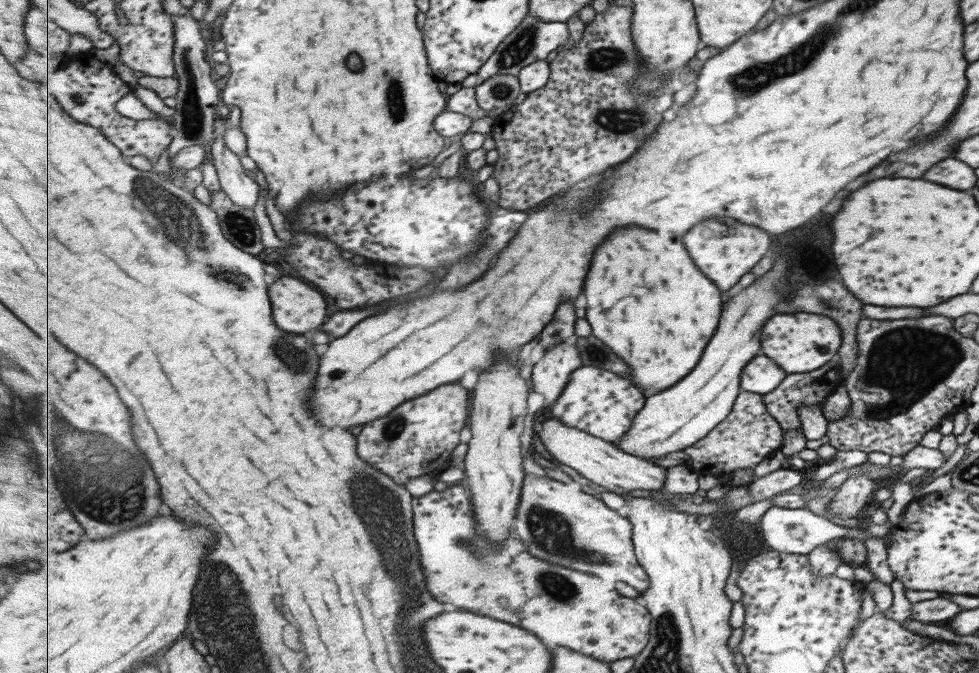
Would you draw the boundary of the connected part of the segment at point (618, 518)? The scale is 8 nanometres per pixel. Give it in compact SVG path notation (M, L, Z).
M526 474L525 486L521 492L521 504L517 510L517 520L515 533L525 542L525 550L541 560L594 574L608 582L625 582L635 588L639 596L651 585L651 578L636 555L636 546L632 539L633 523L629 517L621 516L616 510L611 510L599 499L597 493L592 494L589 489L559 482L547 476L537 477Z

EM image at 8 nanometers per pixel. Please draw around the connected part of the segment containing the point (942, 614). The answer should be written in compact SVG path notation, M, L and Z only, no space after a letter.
M943 597L913 602L910 604L911 620L922 623L940 624L949 620L953 615L961 612L961 608L955 603Z

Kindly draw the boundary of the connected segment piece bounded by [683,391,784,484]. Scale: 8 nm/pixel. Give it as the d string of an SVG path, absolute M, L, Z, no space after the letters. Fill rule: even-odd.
M743 391L727 418L716 426L707 437L689 446L685 453L689 455L688 466L698 475L712 474L721 483L729 482L735 470L751 468L752 470L765 460L773 450L783 446L784 430L780 422L769 414L761 394Z

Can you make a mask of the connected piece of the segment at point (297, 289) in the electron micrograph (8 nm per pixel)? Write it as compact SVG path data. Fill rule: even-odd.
M277 276L275 280L269 294L273 298L273 318L281 330L307 334L325 322L327 302L321 292L297 278Z

